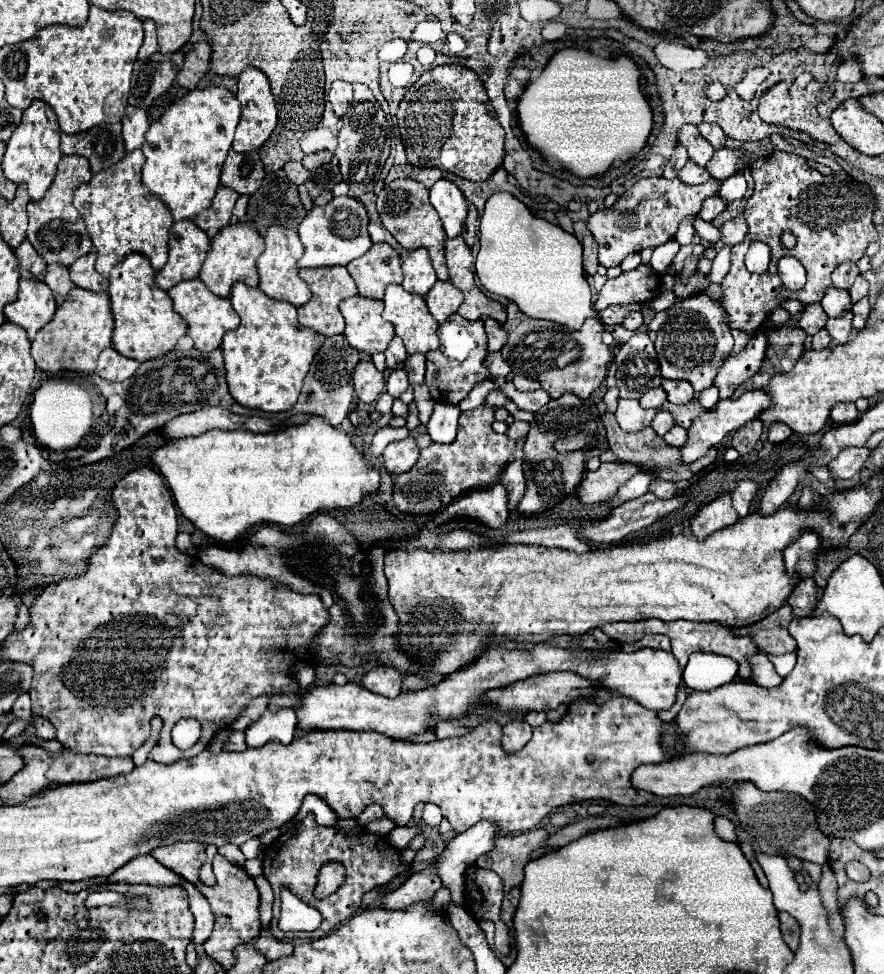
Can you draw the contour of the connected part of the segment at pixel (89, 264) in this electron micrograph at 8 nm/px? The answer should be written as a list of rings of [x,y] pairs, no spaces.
[[[90,251],[88,255],[80,257],[74,261],[70,269],[70,279],[88,291],[106,291],[108,289],[108,279],[104,279],[96,269],[94,269],[94,261],[96,261],[96,253]]]

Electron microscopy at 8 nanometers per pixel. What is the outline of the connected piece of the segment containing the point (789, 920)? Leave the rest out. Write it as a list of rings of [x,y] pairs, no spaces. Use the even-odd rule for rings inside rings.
[[[778,913],[778,919],[780,919],[780,929],[784,935],[784,941],[794,951],[798,947],[798,941],[800,941],[800,929],[796,925],[796,919],[788,913]]]

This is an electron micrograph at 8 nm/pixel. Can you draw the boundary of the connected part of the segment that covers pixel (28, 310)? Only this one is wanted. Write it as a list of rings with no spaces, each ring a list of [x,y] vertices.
[[[20,279],[18,299],[4,307],[6,319],[14,325],[20,325],[28,333],[30,341],[52,319],[54,311],[54,295],[48,285],[38,279]]]

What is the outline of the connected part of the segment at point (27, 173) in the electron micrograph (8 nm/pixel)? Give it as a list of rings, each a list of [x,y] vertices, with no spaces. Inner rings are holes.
[[[34,101],[24,111],[22,123],[16,127],[16,131],[12,133],[12,137],[8,141],[8,149],[6,149],[6,155],[4,155],[4,161],[2,161],[4,175],[10,181],[14,181],[16,185],[26,183],[32,201],[40,201],[54,181],[56,167],[58,167],[60,157],[62,157],[60,133],[62,131],[58,127],[54,111],[44,101]]]

